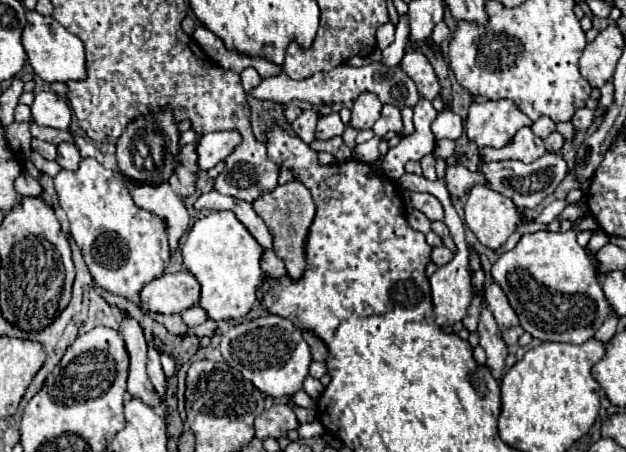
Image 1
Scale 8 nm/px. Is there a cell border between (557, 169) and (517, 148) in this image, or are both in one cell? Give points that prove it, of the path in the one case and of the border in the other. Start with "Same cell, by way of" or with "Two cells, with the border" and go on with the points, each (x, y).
Two cells, with the border (480, 162), (518, 160), (524, 163), (533, 163), (546, 152)

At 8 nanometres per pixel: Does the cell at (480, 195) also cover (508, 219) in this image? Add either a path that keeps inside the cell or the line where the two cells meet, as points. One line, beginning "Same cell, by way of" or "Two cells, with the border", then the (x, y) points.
Same cell, by way of (493, 204)

